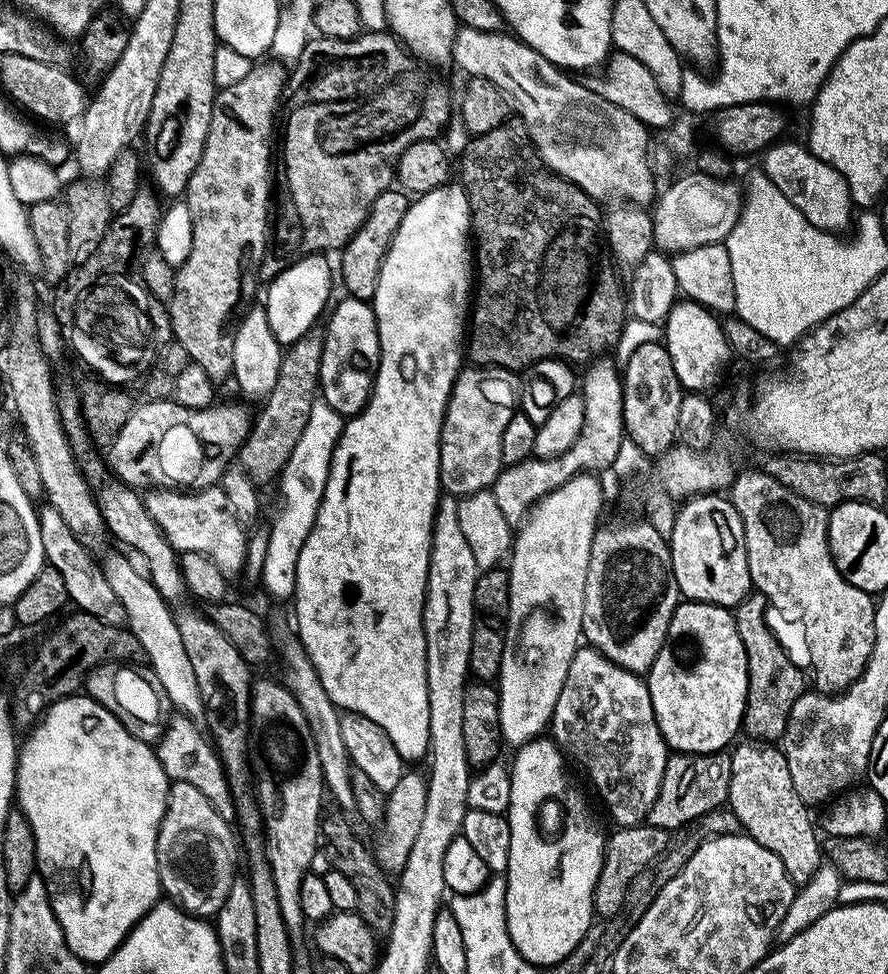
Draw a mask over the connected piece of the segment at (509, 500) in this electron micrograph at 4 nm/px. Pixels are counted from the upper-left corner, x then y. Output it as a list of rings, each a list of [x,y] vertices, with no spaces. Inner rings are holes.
[[[610,360],[598,361],[586,374],[580,386],[586,406],[586,422],[578,442],[564,456],[552,460],[533,458],[520,464],[509,465],[499,474],[492,487],[493,494],[512,524],[523,521],[531,508],[542,498],[564,486],[583,472],[613,469],[615,458],[626,438],[624,426],[624,385],[619,367]]]

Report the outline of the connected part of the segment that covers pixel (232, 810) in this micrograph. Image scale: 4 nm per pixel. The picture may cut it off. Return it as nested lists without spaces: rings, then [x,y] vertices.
[[[183,714],[177,715],[177,720],[167,725],[160,743],[155,745],[156,757],[162,762],[169,781],[190,782],[197,790],[202,790],[206,798],[210,798],[210,806],[222,814],[229,822],[237,819],[236,798],[232,794],[232,787],[228,782],[228,773],[219,752],[214,747],[213,741],[204,737],[205,729],[200,729],[195,719]]]

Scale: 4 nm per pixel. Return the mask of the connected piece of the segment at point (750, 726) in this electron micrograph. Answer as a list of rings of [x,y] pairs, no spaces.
[[[753,594],[743,600],[734,615],[738,634],[746,646],[748,655],[748,709],[744,712],[745,733],[749,732],[751,739],[756,742],[783,741],[790,714],[806,691],[804,672],[784,653],[778,637],[772,633],[768,625],[770,605],[767,596]]]

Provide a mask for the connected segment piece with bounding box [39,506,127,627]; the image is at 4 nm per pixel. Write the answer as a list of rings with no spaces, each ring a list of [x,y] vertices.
[[[53,506],[39,509],[42,526],[42,546],[49,565],[56,568],[65,579],[68,597],[81,611],[89,616],[105,619],[110,625],[123,627],[127,623],[125,608],[117,602],[117,595],[106,581],[103,567],[88,554],[85,543],[66,526],[62,514]]]

